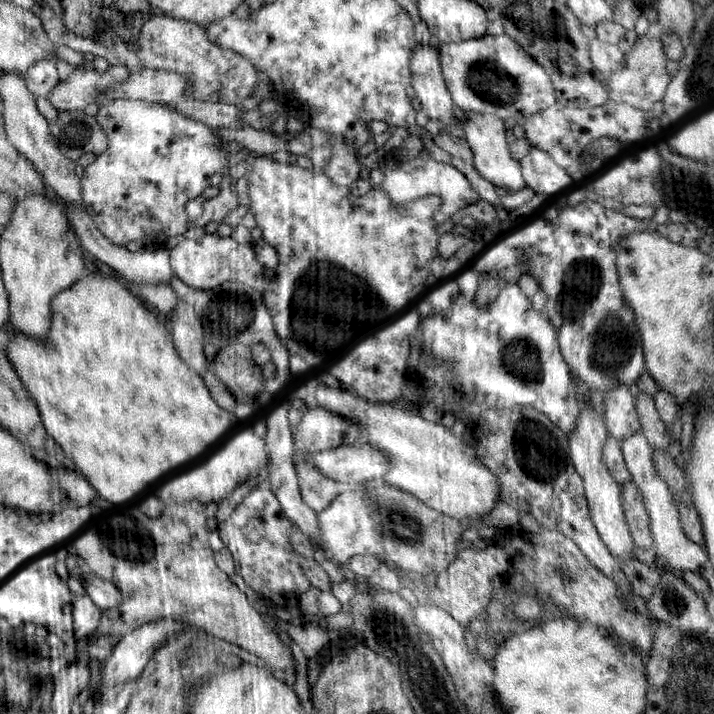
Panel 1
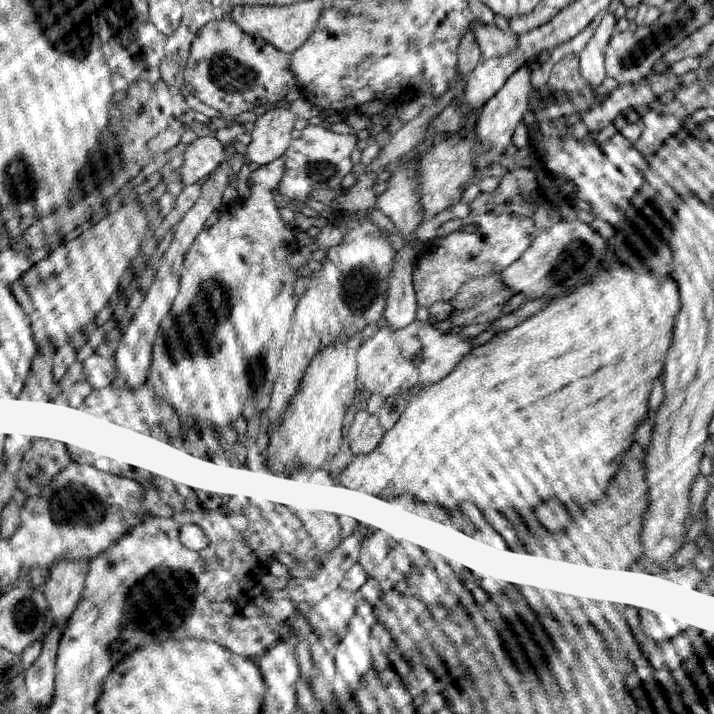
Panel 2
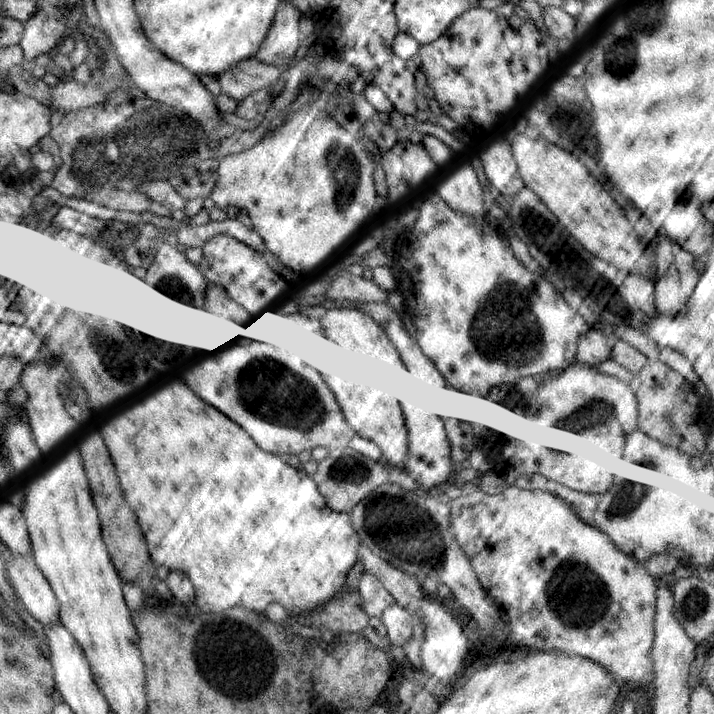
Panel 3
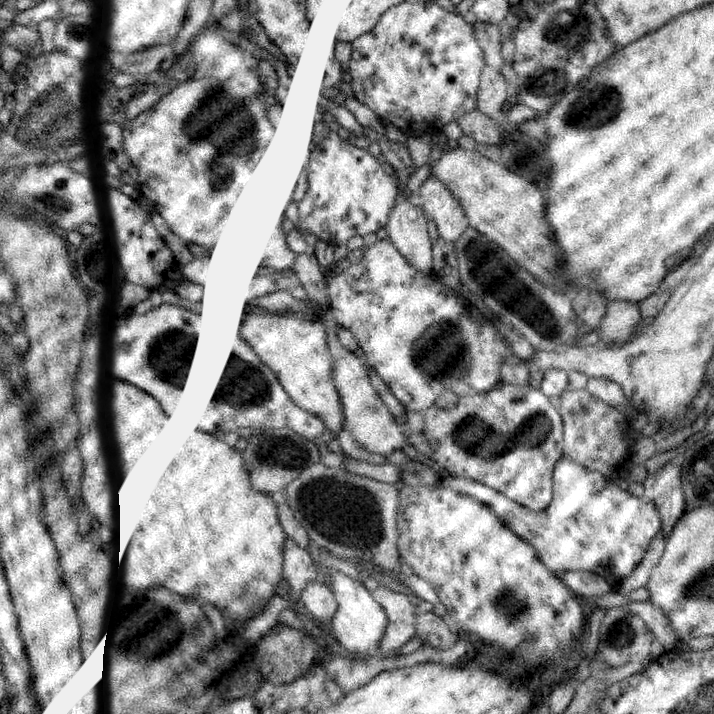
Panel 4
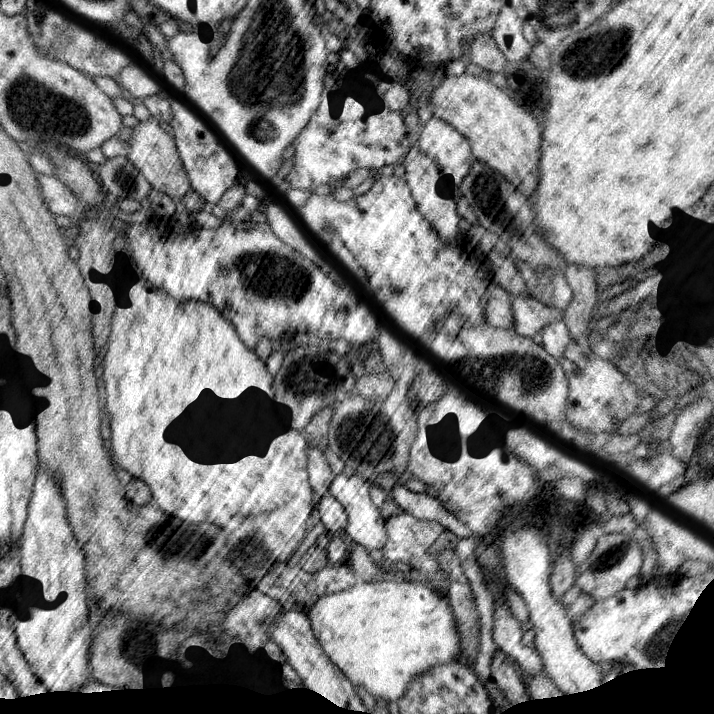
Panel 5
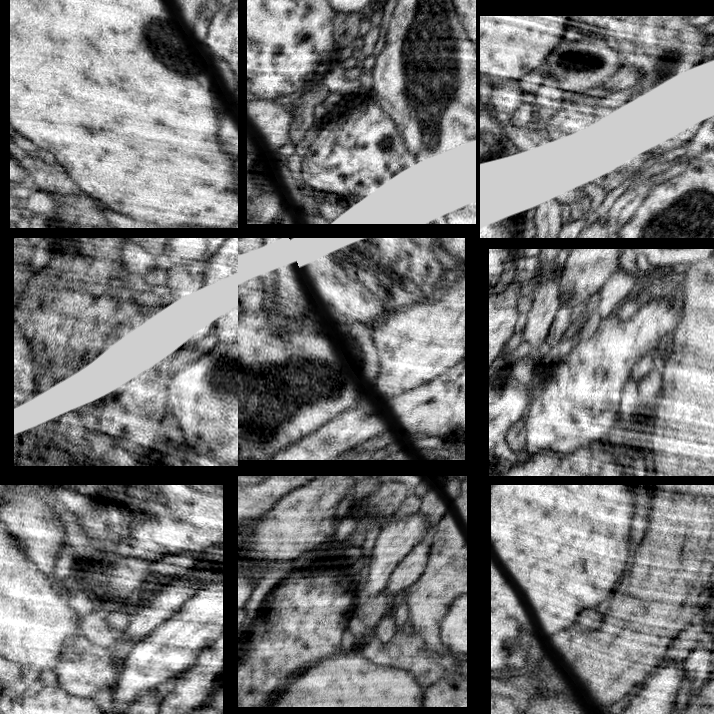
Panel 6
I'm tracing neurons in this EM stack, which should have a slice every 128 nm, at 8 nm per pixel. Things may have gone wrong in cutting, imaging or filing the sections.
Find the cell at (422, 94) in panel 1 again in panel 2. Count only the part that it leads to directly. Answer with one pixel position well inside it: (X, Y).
(269, 133)

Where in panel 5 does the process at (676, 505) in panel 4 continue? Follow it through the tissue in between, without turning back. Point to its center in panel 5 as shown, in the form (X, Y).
(683, 435)

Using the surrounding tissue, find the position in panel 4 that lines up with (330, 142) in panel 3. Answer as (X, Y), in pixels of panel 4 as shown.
(225, 117)

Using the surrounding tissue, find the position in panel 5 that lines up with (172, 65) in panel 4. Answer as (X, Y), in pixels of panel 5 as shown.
(225, 24)

